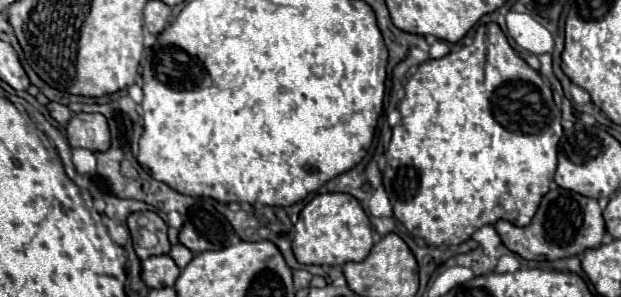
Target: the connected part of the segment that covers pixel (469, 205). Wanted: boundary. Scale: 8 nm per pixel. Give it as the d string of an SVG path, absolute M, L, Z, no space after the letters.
M495 22L479 26L471 46L463 46L455 52L449 52L447 56L443 56L439 60L423 62L417 68L417 72L409 78L409 82L405 84L405 98L399 104L399 112L401 112L401 122L393 128L393 138L391 138L389 150L387 150L387 168L383 172L383 186L389 194L389 200L393 206L393 216L401 224L405 224L405 228L409 230L411 236L425 240L425 244L429 244L429 246L441 246L441 244L451 246L451 244L463 244L479 228L483 228L487 224L495 224L497 220L503 220L503 218L515 226L527 226L531 222L541 198L549 192L549 184L553 182L553 174L557 168L557 144L563 134L561 110L555 106L551 88L545 84L541 74L535 72L533 68L529 68L517 56L517 52L509 46L503 30Z

